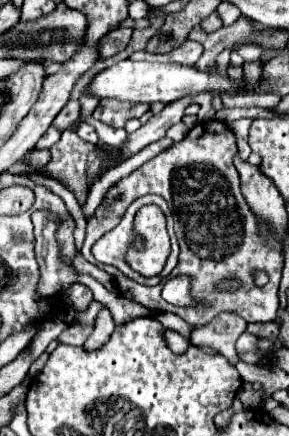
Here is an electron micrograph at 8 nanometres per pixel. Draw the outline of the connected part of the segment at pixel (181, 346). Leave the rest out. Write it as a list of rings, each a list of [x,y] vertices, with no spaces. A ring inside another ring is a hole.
[[[166,331],[166,333],[164,333],[164,339],[166,339],[168,347],[170,347],[170,349],[172,349],[176,355],[186,353],[186,351],[188,351],[188,347],[192,345],[188,337],[184,337],[184,335],[176,333],[176,331]]]

